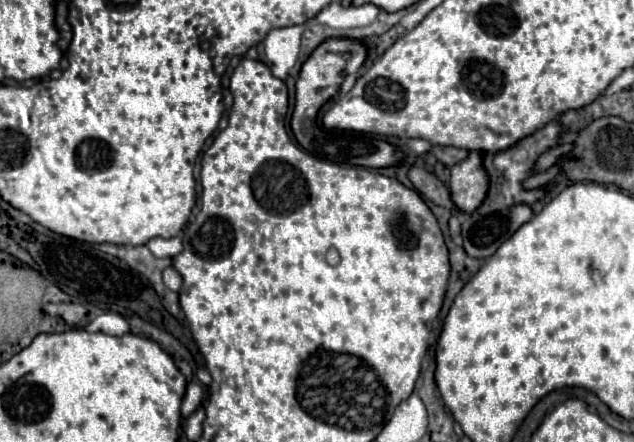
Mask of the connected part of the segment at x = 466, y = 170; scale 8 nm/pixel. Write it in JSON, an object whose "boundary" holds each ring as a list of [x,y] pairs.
{"boundary":[[[471,151],[459,163],[459,199],[457,209],[471,215],[485,199],[489,189],[485,169],[481,169],[481,153]]]}

